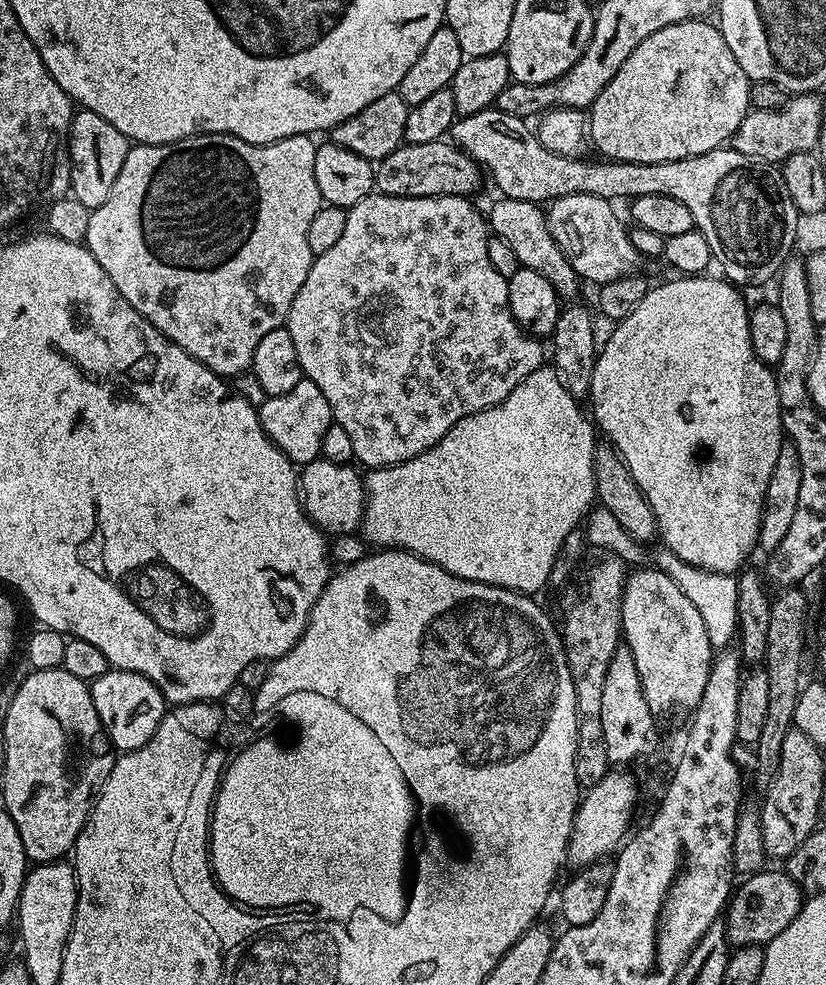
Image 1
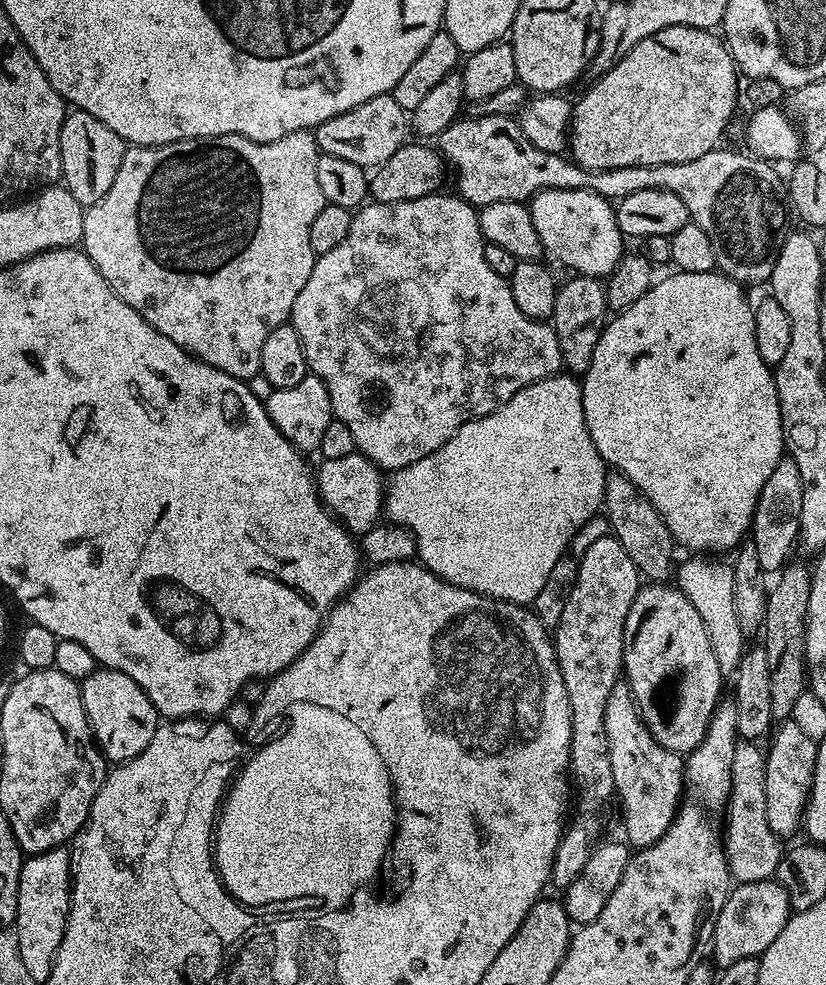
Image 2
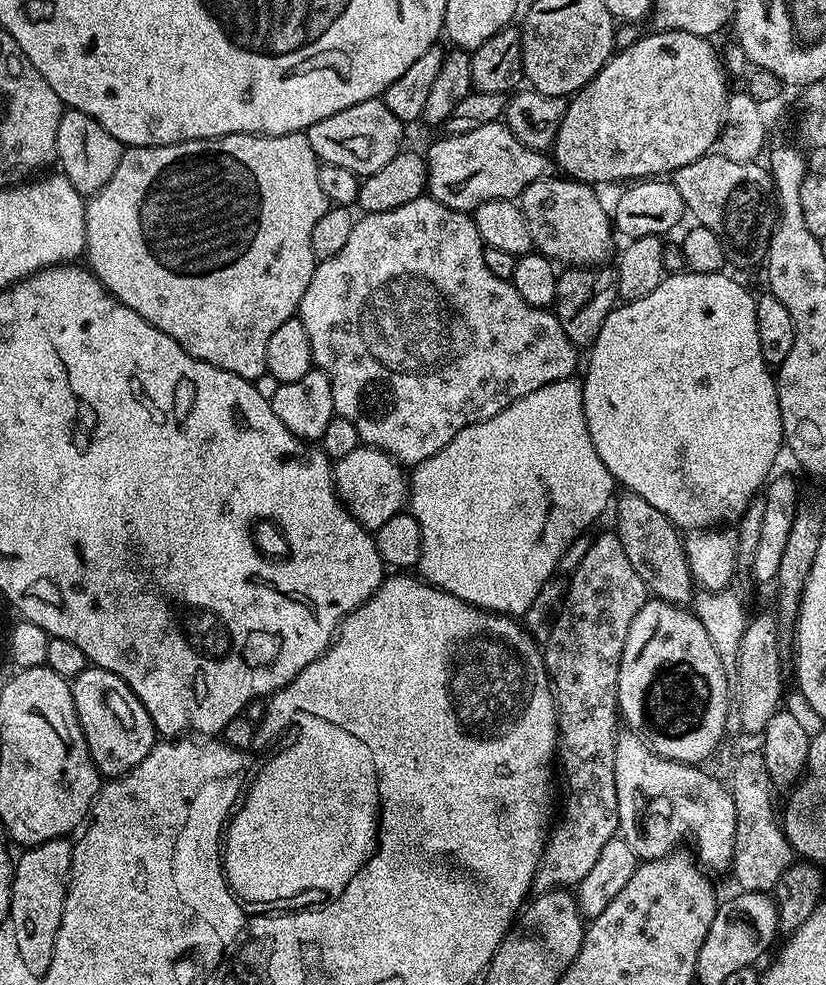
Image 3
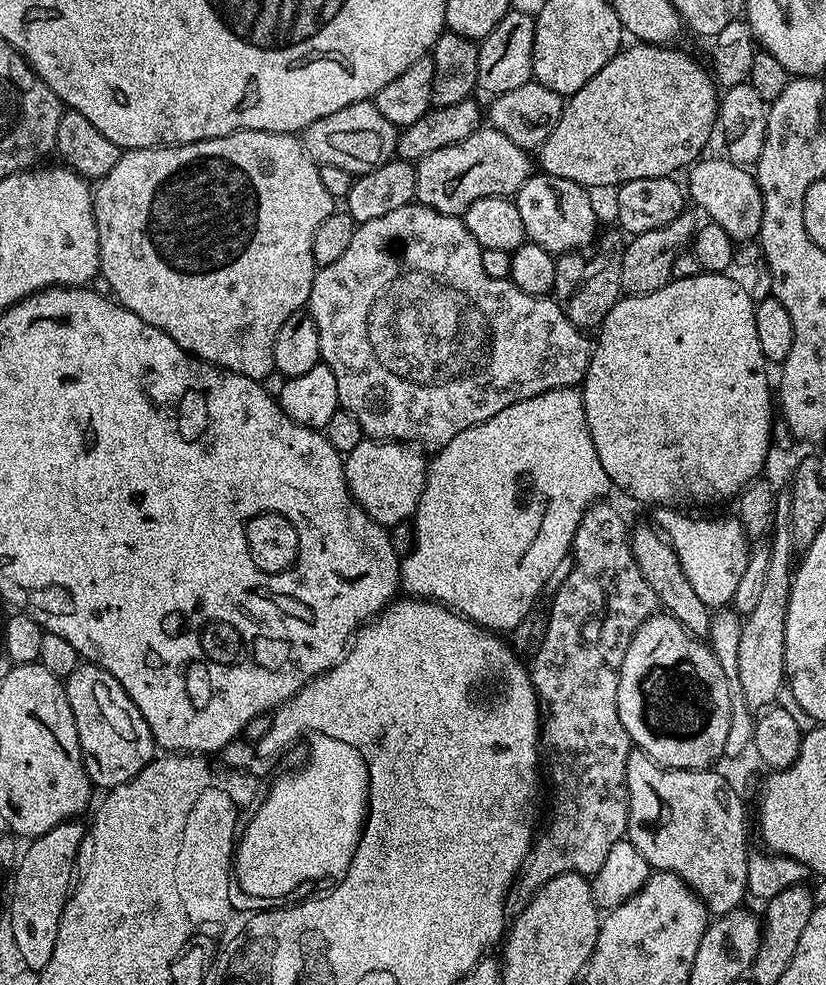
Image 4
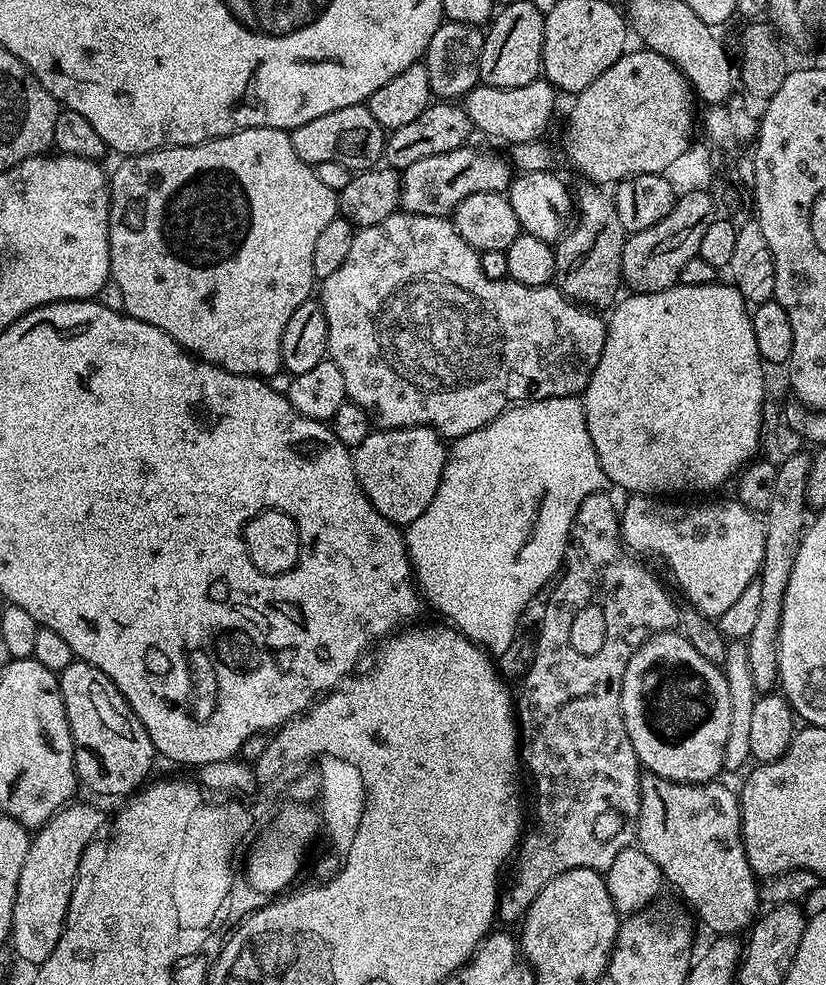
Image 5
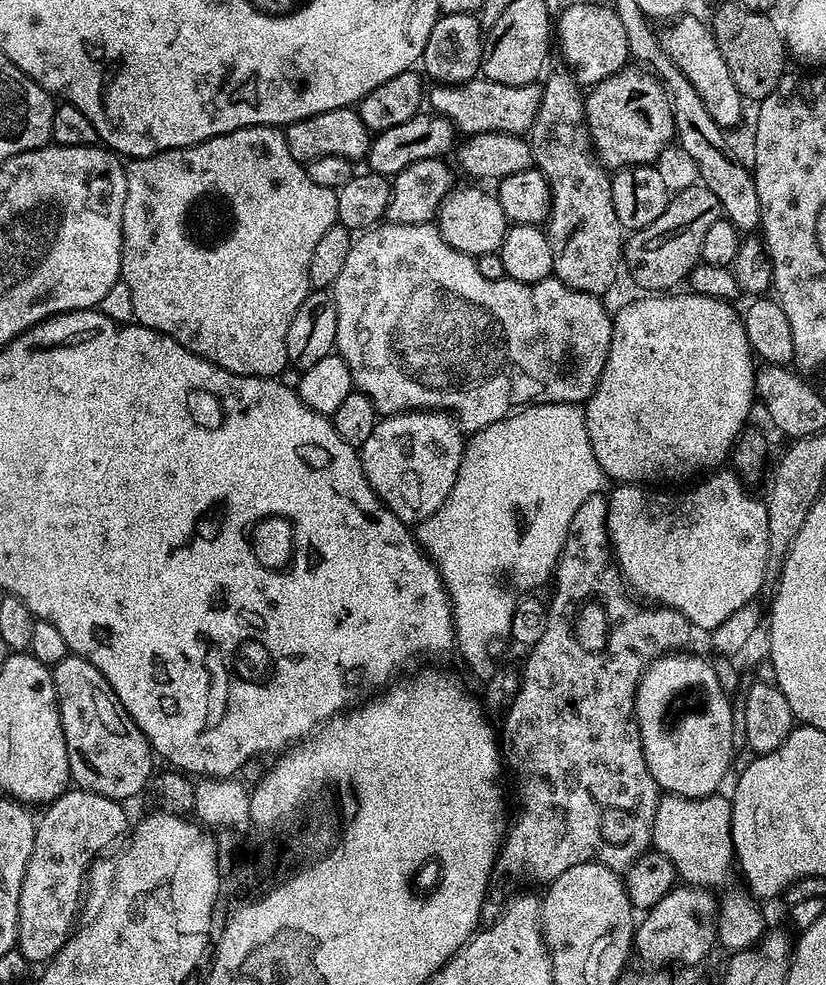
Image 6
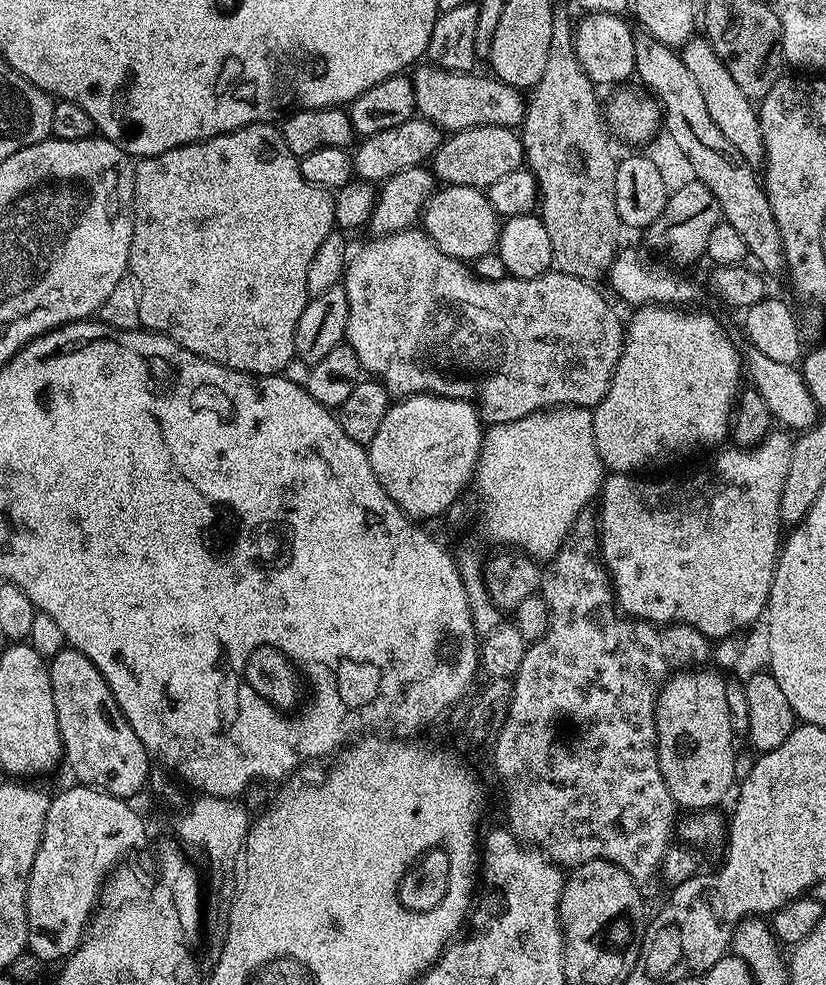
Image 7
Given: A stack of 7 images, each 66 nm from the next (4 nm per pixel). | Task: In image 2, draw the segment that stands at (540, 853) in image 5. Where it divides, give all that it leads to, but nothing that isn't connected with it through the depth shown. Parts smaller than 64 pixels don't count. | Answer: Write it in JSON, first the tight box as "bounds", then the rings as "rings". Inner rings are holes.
{"bounds":[551,534,642,890],"rings":[[[609,534],[598,538],[579,557],[580,569],[576,572],[576,581],[564,600],[564,609],[560,612],[560,621],[554,628],[554,643],[558,670],[562,670],[562,678],[566,682],[566,694],[570,698],[570,714],[572,715],[572,741],[570,742],[570,780],[574,785],[574,796],[580,799],[576,808],[576,817],[571,817],[566,831],[560,838],[560,845],[552,863],[551,887],[563,890],[578,878],[582,866],[586,866],[586,858],[590,858],[592,849],[596,847],[600,836],[600,811],[608,799],[613,799],[616,787],[614,773],[610,770],[610,746],[606,742],[606,698],[610,698],[610,690],[621,679],[624,667],[624,631],[626,630],[627,615],[634,603],[635,596],[642,587],[642,577],[636,564],[622,550],[622,542]]]}

